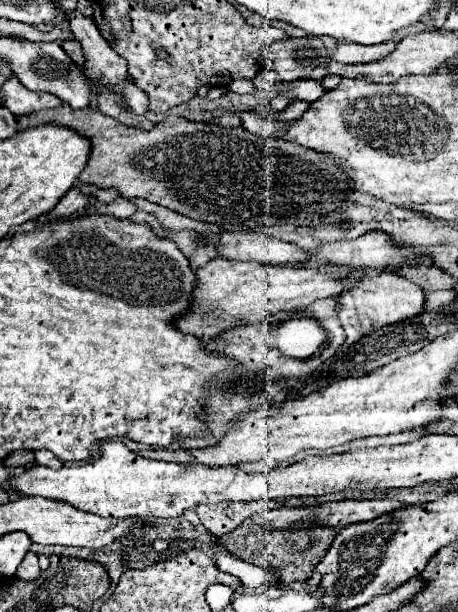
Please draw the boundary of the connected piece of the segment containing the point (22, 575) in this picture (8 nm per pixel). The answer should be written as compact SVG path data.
M30 551L26 553L26 557L22 559L22 563L18 565L18 571L16 571L16 577L18 579L26 579L26 581L32 581L40 575L40 567L38 567L38 557Z

